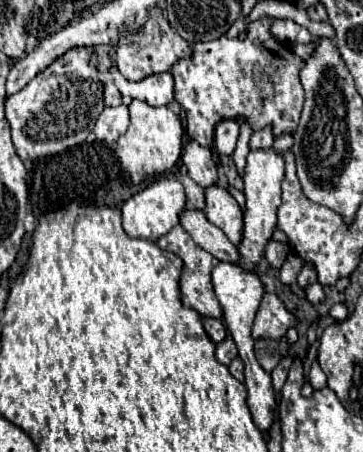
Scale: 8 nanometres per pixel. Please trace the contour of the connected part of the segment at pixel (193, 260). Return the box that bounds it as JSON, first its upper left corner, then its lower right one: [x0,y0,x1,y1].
[155,227,223,319]

